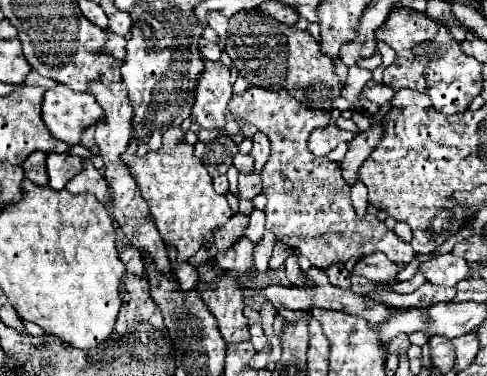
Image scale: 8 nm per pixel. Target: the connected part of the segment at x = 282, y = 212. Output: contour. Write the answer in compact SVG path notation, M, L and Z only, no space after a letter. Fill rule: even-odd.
M251 86L243 94L235 94L229 100L229 110L235 122L253 124L259 132L263 132L271 142L271 156L263 166L263 194L267 196L265 216L267 216L267 230L277 236L279 242L297 250L297 254L305 256L313 266L327 268L333 262L347 262L347 260L361 260L373 252L387 254L393 262L409 264L415 258L415 252L409 242L399 238L393 230L385 226L377 216L365 214L363 218L357 216L355 208L351 206L349 198L349 184L341 176L341 168L337 162L327 160L325 156L313 156L307 148L309 134L317 128L327 128L331 122L331 114L327 110L313 110L299 104L287 90L269 90L261 86Z

